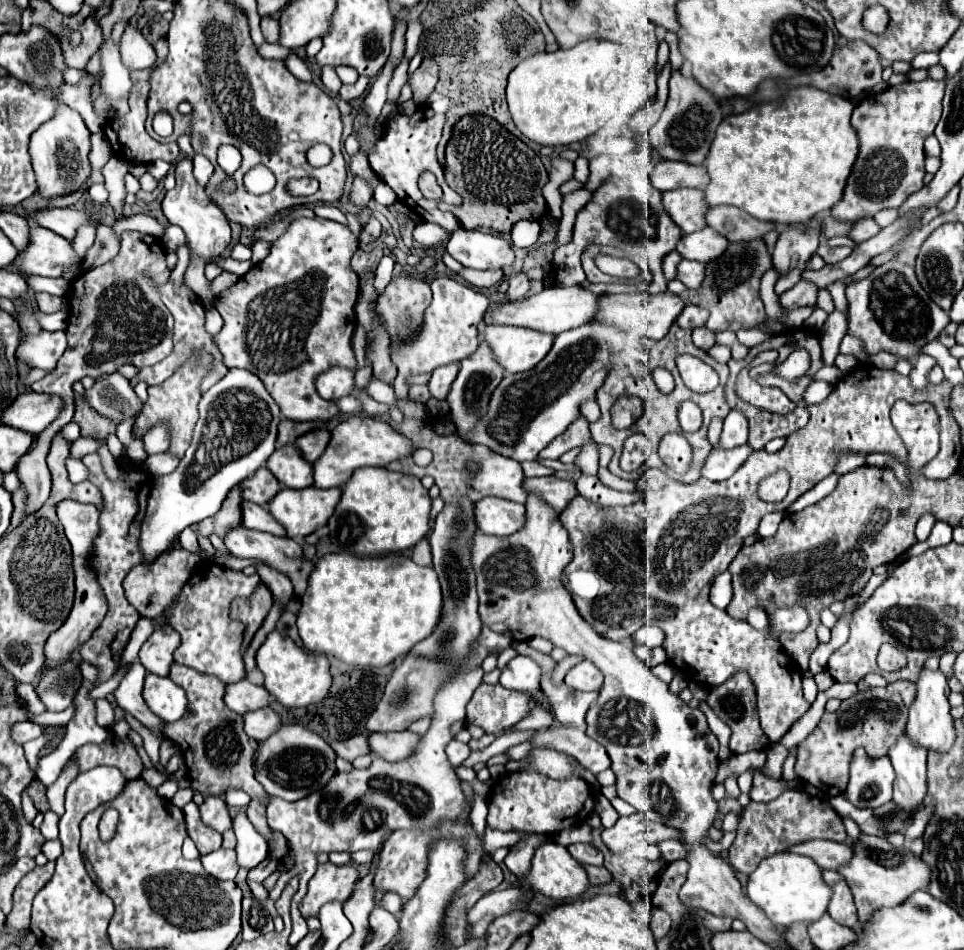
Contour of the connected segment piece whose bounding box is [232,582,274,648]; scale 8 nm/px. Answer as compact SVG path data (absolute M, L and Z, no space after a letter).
M258 584L258 588L254 590L254 594L250 598L238 598L232 602L232 618L240 620L246 624L246 632L244 632L244 648L250 644L254 632L260 628L260 624L264 622L266 614L272 608L272 594L266 588L266 584Z

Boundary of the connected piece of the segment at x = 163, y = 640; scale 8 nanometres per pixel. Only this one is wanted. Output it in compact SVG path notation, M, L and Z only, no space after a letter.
M170 626L154 630L154 634L146 640L146 644L140 650L140 662L142 666L158 676L168 676L170 666L174 662L172 654L180 646L180 636Z

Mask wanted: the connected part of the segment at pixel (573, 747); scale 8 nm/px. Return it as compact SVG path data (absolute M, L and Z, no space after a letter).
M544 728L530 742L574 756L592 774L600 774L602 770L608 770L612 764L610 756L606 754L606 748L588 738L584 732L576 732L574 728Z

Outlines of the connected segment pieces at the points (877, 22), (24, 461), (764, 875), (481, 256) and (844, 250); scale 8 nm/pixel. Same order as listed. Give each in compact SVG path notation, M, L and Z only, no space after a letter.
M870 6L866 10L862 22L864 22L866 30L870 30L874 34L880 34L888 26L888 14L886 14L886 10L882 6Z
M66 406L66 410L62 410L60 418L54 424L50 424L46 428L46 432L42 432L38 436L36 448L26 452L18 462L18 468L16 468L18 478L30 492L30 496L28 496L30 512L36 512L46 502L46 498L50 494L50 472L48 472L48 466L46 466L46 456L48 456L52 438L56 436L56 432L64 424L68 424L72 420L72 414L74 414L74 408Z
M780 852L764 858L748 878L748 896L760 906L774 926L790 926L794 922L818 920L832 898L832 888L822 880L822 868L808 856L794 852Z
M456 230L452 232L446 252L462 262L466 268L490 270L508 268L514 262L512 244L506 238L492 236L480 230Z
M822 242L816 250L816 254L826 262L826 264L836 264L840 260L844 260L846 256L852 254L852 250L848 246L842 246L842 248L830 248L826 242Z

